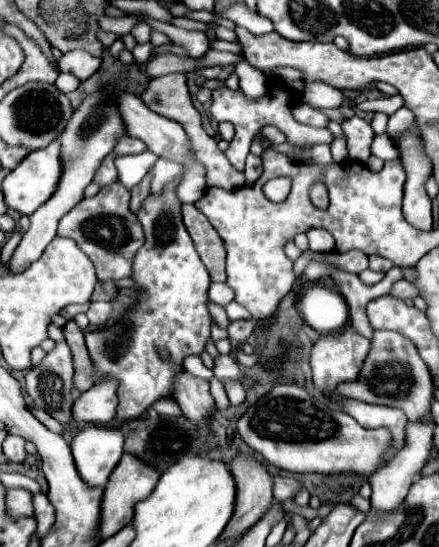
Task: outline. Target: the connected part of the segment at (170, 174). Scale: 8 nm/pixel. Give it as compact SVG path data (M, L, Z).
M159 158L151 166L149 174L151 174L151 194L159 196L159 194L163 194L167 184L175 182L177 178L183 178L185 164L175 162L175 160L167 160L167 158Z

